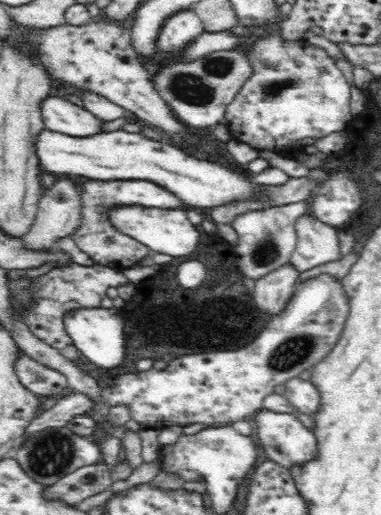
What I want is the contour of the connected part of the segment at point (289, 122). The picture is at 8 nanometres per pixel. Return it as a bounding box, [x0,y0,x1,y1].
[225,31,355,153]

